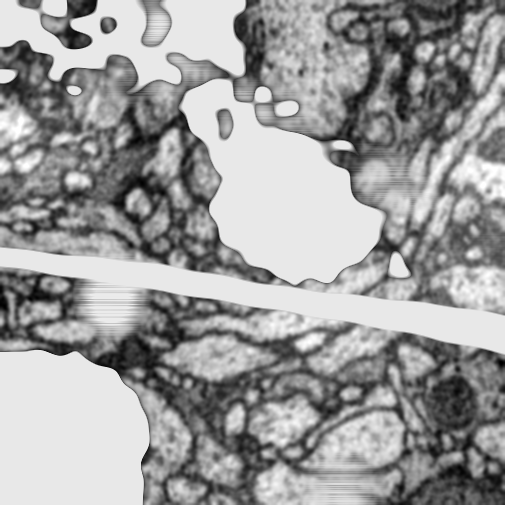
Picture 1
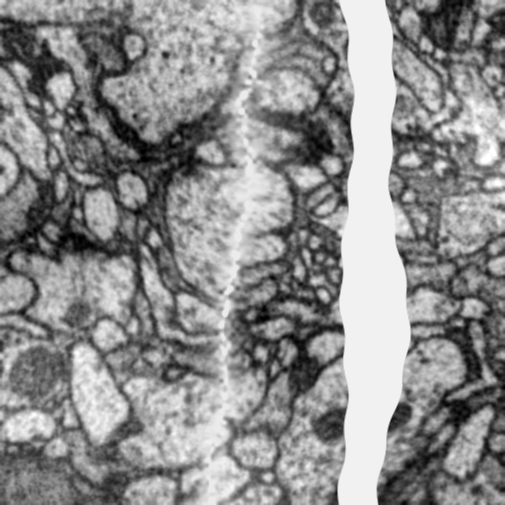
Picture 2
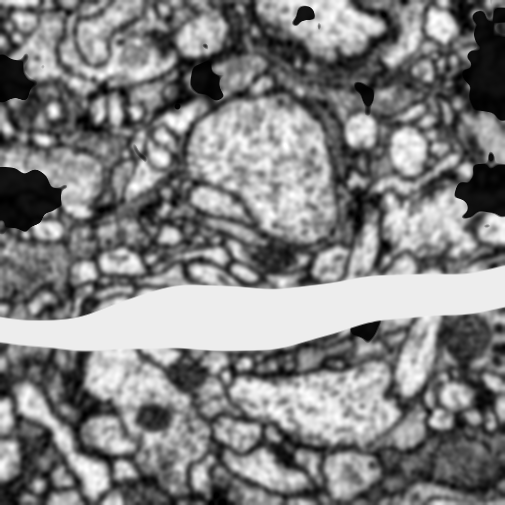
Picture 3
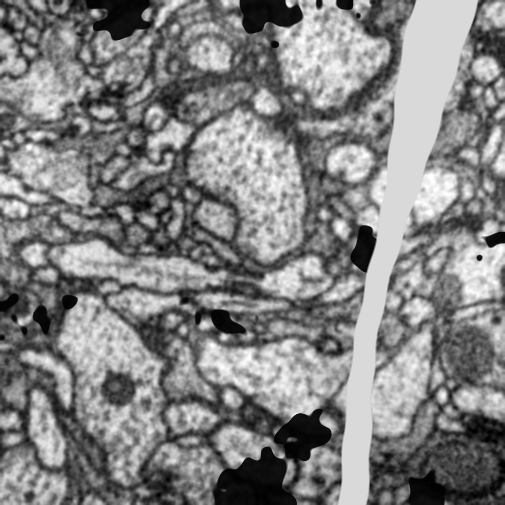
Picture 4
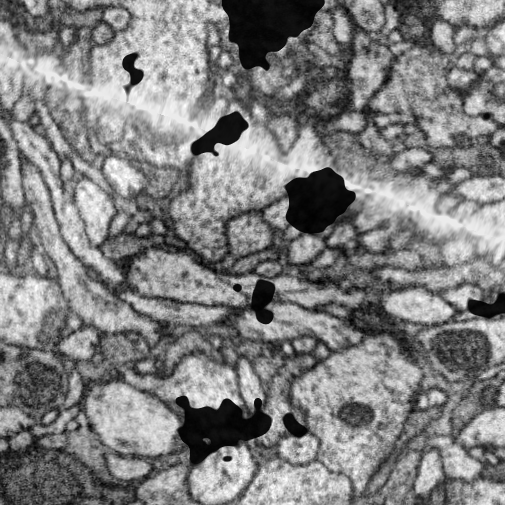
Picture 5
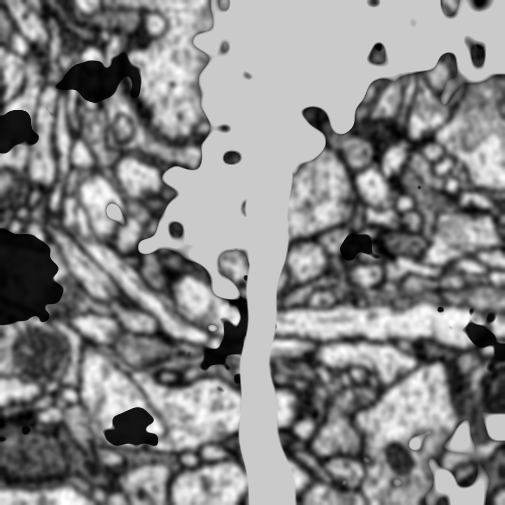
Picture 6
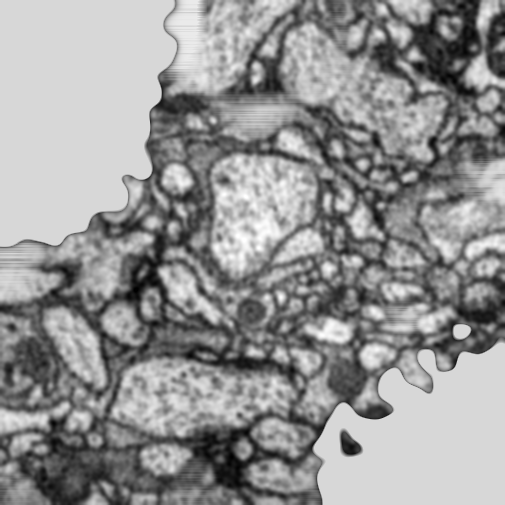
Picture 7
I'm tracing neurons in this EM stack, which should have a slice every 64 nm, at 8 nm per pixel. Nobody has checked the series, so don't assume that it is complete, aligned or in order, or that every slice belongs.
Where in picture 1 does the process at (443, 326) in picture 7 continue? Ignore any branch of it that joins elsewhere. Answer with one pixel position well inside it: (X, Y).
(45, 308)

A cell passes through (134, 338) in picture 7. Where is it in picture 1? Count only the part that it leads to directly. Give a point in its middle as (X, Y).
(414, 362)

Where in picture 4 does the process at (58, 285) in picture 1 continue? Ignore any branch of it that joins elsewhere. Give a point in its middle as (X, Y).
(11, 209)

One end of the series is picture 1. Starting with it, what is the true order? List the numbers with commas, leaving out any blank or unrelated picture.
1, 5, 6, 4, 2, 3, 7

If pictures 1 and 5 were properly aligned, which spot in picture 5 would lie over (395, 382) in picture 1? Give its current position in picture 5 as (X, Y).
(96, 366)

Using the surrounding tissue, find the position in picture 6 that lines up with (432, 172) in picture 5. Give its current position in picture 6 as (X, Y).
(481, 214)

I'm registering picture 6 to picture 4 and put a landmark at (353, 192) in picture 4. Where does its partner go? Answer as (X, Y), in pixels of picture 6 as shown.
(142, 207)

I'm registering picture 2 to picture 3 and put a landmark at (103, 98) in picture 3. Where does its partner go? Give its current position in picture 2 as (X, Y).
(433, 145)

